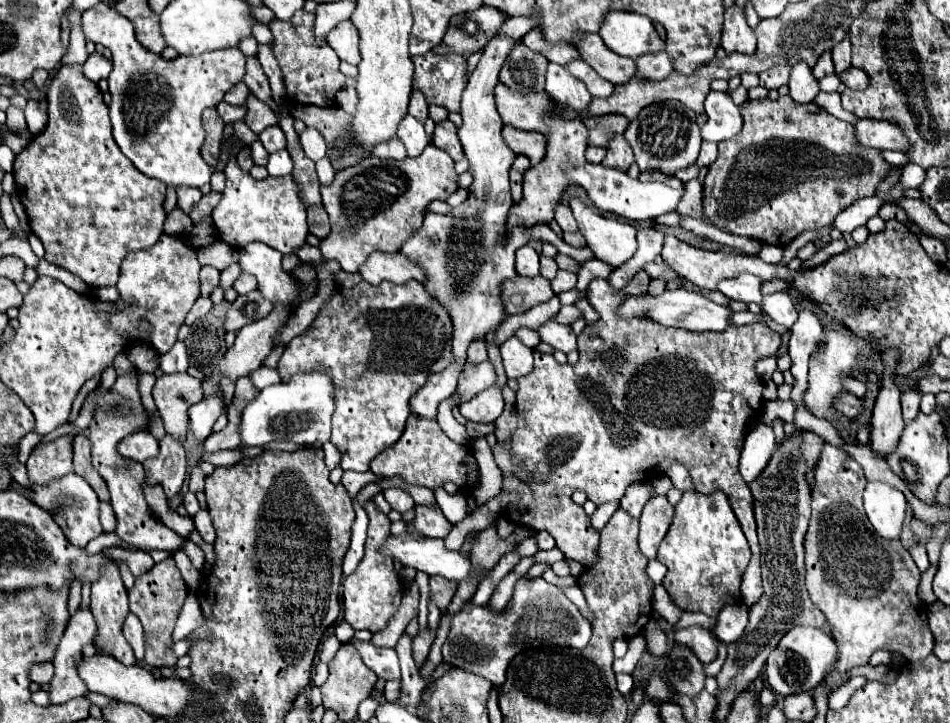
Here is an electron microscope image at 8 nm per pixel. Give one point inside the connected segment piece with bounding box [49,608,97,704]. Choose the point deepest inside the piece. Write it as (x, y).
(66, 684)

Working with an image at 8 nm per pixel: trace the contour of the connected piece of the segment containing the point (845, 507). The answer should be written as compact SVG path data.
M823 444L817 468L815 468L815 488L813 488L813 516L805 540L805 566L807 566L807 590L815 606L825 612L827 622L833 630L833 638L839 648L837 670L827 676L823 682L829 690L835 690L843 684L845 670L867 664L871 654L879 648L895 650L907 660L923 660L933 652L933 634L927 624L927 606L917 596L919 570L911 554L901 546L899 540L885 540L877 536L871 522L863 510L863 490L867 478L861 468L843 448Z

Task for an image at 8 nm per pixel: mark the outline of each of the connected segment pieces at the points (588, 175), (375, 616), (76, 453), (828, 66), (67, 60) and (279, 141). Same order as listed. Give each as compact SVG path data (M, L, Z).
M551 120L551 132L547 132L547 156L539 168L527 170L527 176L523 178L523 200L519 206L511 208L509 226L529 228L535 224L549 224L567 184L583 186L599 210L615 212L629 220L653 220L677 210L677 204L685 194L685 184L681 188L671 188L663 182L641 182L639 178L631 178L625 170L589 164L585 158L587 139L588 130L583 120Z
M369 500L365 504L365 512L369 516L369 530L367 530L367 544L365 544L365 556L355 568L353 574L349 574L343 580L343 616L345 622L349 622L355 630L369 630L379 632L383 630L393 614L397 612L401 598L403 598L403 582L397 570L393 568L391 556L383 554L383 546L387 542L391 520Z
M81 434L73 442L73 466L75 466L75 474L85 478L101 500L109 500L105 480L99 476L99 472L95 472L91 464L91 448L87 448L87 438Z
M823 52L823 56L817 60L815 68L813 68L813 74L817 80L821 80L823 76L827 74L833 74L835 68L833 68L833 60L831 60L831 52Z
M75 12L75 16L71 16L71 42L67 56L63 56L63 64L85 64L89 56L85 50L85 36L79 28L79 20L81 20L81 12Z
M269 126L267 130L263 130L263 132L259 134L259 140L263 142L263 146L265 146L265 150L267 150L269 154L273 154L273 152L277 152L277 150L283 150L283 148L287 146L285 134L283 134L283 130L281 130L279 126Z

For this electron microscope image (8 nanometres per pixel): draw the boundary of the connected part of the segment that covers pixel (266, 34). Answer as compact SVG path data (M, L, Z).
M255 20L255 24L251 22L251 28L253 28L253 36L255 36L257 42L261 42L261 44L271 44L271 32L269 32L267 24Z

